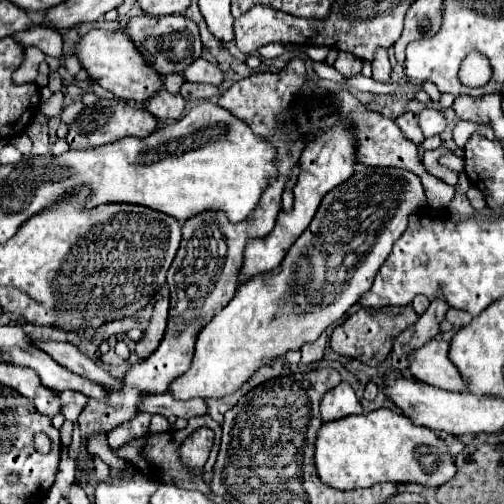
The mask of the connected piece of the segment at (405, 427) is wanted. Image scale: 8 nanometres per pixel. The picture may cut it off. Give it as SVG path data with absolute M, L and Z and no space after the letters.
M377 409L363 415L349 415L339 421L325 423L319 429L317 443L315 443L315 465L319 471L319 479L335 489L359 489L371 487L375 483L419 483L425 487L439 487L447 483L457 467L453 457L449 455L449 447L435 431L427 427L413 425L405 415L395 413L391 409Z

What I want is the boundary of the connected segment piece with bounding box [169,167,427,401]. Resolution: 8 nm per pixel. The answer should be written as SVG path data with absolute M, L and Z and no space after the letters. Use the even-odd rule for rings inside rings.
M365 167L351 179L331 189L323 197L311 225L291 245L283 263L275 271L265 273L265 279L263 275L257 275L241 285L235 299L231 299L231 303L223 307L223 311L219 311L219 315L215 315L215 319L199 333L191 367L185 375L171 383L169 393L179 401L187 401L191 397L219 399L231 395L241 389L241 385L247 383L257 369L285 357L287 351L299 351L303 343L313 343L329 325L339 321L367 289L371 289L379 267L391 253L391 245L407 229L407 217L423 207L427 207L427 199L419 177L403 169Z

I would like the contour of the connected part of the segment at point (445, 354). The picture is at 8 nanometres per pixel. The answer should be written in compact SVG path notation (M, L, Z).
M431 339L411 355L409 373L437 389L465 391L467 383L461 379L459 369L449 359L449 343L445 339Z

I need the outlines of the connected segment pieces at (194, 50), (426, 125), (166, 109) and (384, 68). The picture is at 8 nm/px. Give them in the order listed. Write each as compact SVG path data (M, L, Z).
M167 15L167 17L133 17L127 27L129 37L137 45L137 49L145 55L147 63L153 65L163 77L167 73L183 73L195 59L201 57L203 43L199 39L199 27L187 19L185 15Z
M427 107L419 115L419 125L421 125L421 129L423 129L423 133L427 137L433 137L433 135L441 135L445 131L447 121L445 121L445 117L443 117L441 111Z
M161 89L153 99L147 101L147 111L153 113L157 119L171 119L177 121L185 111L187 101L181 95L171 95Z
M379 49L375 55L375 63L371 63L373 67L373 79L379 83L389 83L389 75L391 75L391 65L387 59L387 51Z

